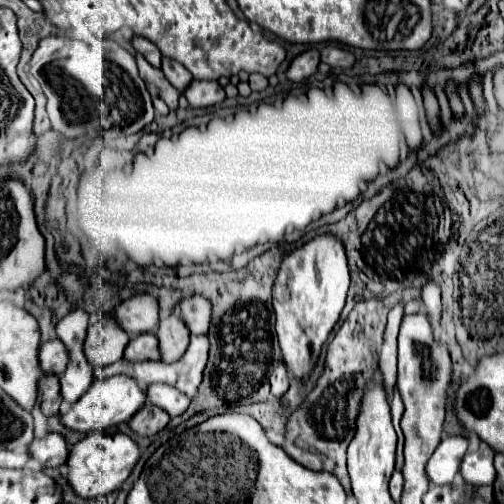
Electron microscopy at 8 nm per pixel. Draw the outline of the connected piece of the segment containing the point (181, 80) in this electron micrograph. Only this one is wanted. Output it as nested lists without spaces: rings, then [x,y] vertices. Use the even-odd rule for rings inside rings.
[[[163,57],[161,71],[169,79],[169,83],[173,87],[177,87],[179,91],[183,91],[189,85],[189,81],[193,81],[193,75],[185,69],[185,65],[179,63],[179,61],[175,61],[175,59],[171,59],[171,57]]]

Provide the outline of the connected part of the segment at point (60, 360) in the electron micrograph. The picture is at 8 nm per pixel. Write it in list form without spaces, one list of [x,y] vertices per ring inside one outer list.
[[[47,341],[41,345],[41,369],[45,373],[55,373],[61,375],[69,365],[69,349],[59,341]]]

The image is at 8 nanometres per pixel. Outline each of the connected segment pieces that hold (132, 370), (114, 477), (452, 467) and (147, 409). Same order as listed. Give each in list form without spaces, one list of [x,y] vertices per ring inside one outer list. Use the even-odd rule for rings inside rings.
[[[191,335],[191,343],[185,351],[185,355],[175,361],[175,363],[131,363],[131,361],[117,361],[113,365],[107,365],[111,367],[111,375],[117,375],[117,373],[123,373],[123,375],[129,375],[133,377],[135,381],[139,381],[141,387],[147,387],[151,383],[167,383],[179,391],[183,391],[185,395],[189,397],[195,397],[197,393],[197,387],[201,385],[201,379],[203,379],[203,371],[207,367],[207,359],[209,359],[209,339],[205,335]]]
[[[95,431],[87,435],[85,439],[81,439],[77,445],[73,445],[69,457],[71,457],[67,461],[69,473],[65,473],[69,483],[73,485],[77,495],[85,499],[87,497],[93,499],[93,497],[101,497],[119,489],[125,483],[125,479],[131,475],[137,461],[141,459],[141,453],[139,453],[139,445],[125,433]]]
[[[465,435],[445,437],[437,445],[435,453],[431,455],[427,463],[427,473],[429,473],[431,483],[449,485],[451,481],[455,481],[467,447],[469,447],[469,439]]]
[[[145,403],[145,407],[141,411],[137,411],[137,415],[129,421],[129,425],[139,435],[157,435],[161,429],[167,427],[169,421],[171,421],[169,413],[165,413],[157,405]]]

